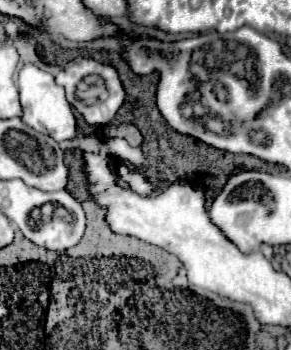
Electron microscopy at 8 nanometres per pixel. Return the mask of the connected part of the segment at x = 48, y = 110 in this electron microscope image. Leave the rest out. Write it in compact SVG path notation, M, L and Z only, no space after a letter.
M27 64L21 72L19 72L19 94L21 94L21 106L23 106L23 122L27 126L31 126L33 130L41 132L41 134L49 134L51 138L55 138L57 142L65 140L65 138L73 138L75 132L75 116L73 116L73 108L65 98L65 90L55 82L55 78L49 72L39 70L33 64Z

